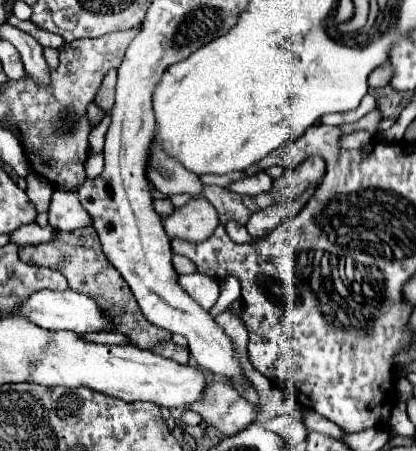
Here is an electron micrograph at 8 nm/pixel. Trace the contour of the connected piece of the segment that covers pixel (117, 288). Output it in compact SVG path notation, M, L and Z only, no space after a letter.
M93 227L75 229L71 233L55 231L55 241L47 241L47 243L39 243L39 245L31 245L31 247L21 249L19 251L19 259L29 263L29 265L49 267L49 269L55 269L55 271L63 273L67 277L70 289L89 295L103 309L103 313L109 313L109 317L113 321L113 331L115 333L123 333L129 339L131 345L135 345L139 349L153 351L153 353L157 353L161 357L167 357L167 359L173 359L177 363L187 365L189 349L175 345L171 341L171 333L151 325L143 317L143 313L139 311L139 305L137 305L129 285L123 281L123 277L119 277L119 271L107 261L105 253L103 253L103 249L99 245L99 237L97 237Z

